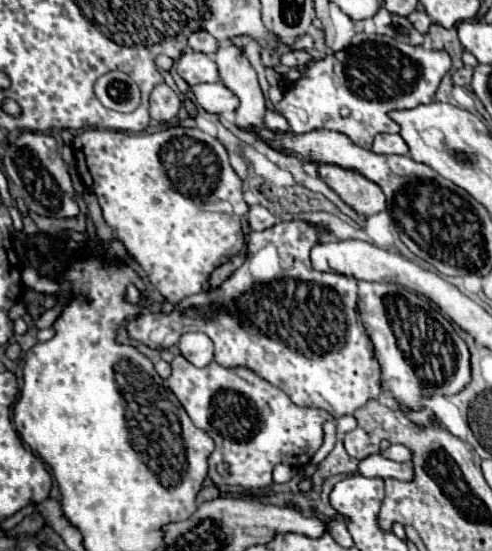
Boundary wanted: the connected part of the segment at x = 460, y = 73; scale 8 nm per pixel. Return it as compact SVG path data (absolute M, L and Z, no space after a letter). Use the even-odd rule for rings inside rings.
M464 66L464 68L460 68L460 70L456 70L456 72L452 74L452 82L454 82L456 86L470 88L470 80L472 80L472 68L468 68L468 66Z

